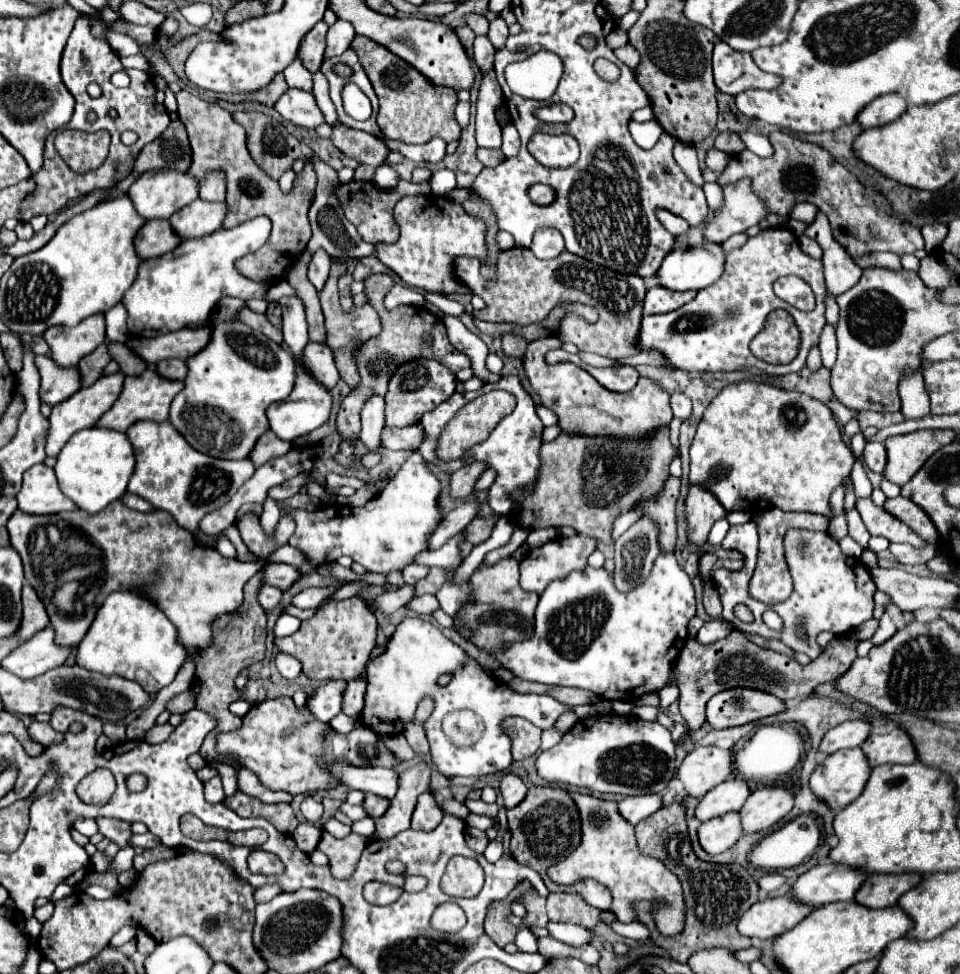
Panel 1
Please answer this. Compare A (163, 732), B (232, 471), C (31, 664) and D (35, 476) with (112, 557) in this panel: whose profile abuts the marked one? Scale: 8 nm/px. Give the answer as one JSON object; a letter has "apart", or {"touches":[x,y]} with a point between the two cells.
{"A":{"touches":[148,729]},"B":{"touches":[174,519]},"C":{"touches":[59,643]},"D":{"touches":[31,513]}}

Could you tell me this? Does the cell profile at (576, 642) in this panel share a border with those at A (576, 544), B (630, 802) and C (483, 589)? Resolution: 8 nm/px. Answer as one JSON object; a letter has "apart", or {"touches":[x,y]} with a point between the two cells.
{"A":{"touches":[562,578]},"B":"apart","C":{"touches":[527,637]}}

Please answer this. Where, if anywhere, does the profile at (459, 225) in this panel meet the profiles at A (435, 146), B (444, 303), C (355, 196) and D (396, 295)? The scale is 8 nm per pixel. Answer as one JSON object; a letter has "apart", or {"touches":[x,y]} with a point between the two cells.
{"A":"apart","B":{"touches":[439,293]},"C":{"touches":[394,217]},"D":{"touches":[413,287]}}

